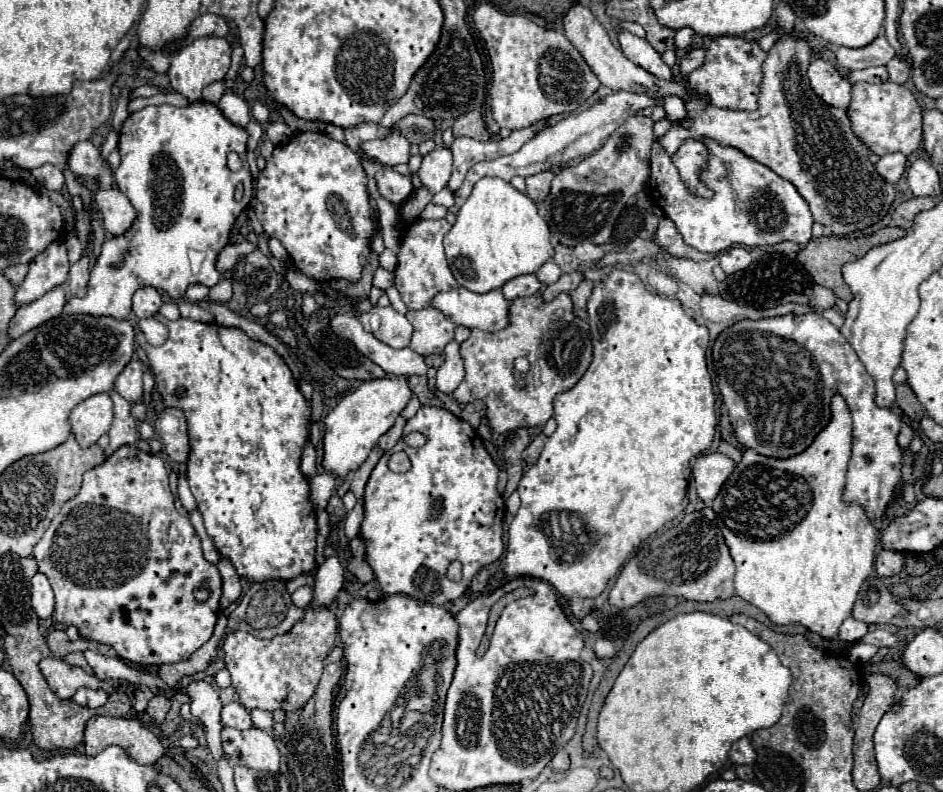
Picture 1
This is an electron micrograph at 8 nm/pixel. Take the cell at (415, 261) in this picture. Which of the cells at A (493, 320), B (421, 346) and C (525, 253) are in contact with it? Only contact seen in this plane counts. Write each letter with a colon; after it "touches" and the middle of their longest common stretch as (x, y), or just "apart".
A: touches (443, 291)
B: touches (419, 309)
C: touches (446, 258)

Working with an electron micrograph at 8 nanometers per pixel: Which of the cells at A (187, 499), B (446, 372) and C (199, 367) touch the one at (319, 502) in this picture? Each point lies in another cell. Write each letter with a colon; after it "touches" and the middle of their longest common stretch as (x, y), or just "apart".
A: apart
B: apart
C: touches (309, 494)

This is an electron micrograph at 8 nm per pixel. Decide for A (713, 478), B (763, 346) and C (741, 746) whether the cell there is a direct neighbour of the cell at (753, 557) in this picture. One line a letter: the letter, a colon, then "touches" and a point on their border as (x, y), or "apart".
A: touches (723, 483)
B: touches (812, 441)
C: apart

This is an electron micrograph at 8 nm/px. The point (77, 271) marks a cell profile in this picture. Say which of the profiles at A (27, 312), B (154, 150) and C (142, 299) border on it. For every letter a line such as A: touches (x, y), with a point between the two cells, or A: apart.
A: touches (66, 292)
B: touches (85, 287)
C: apart

